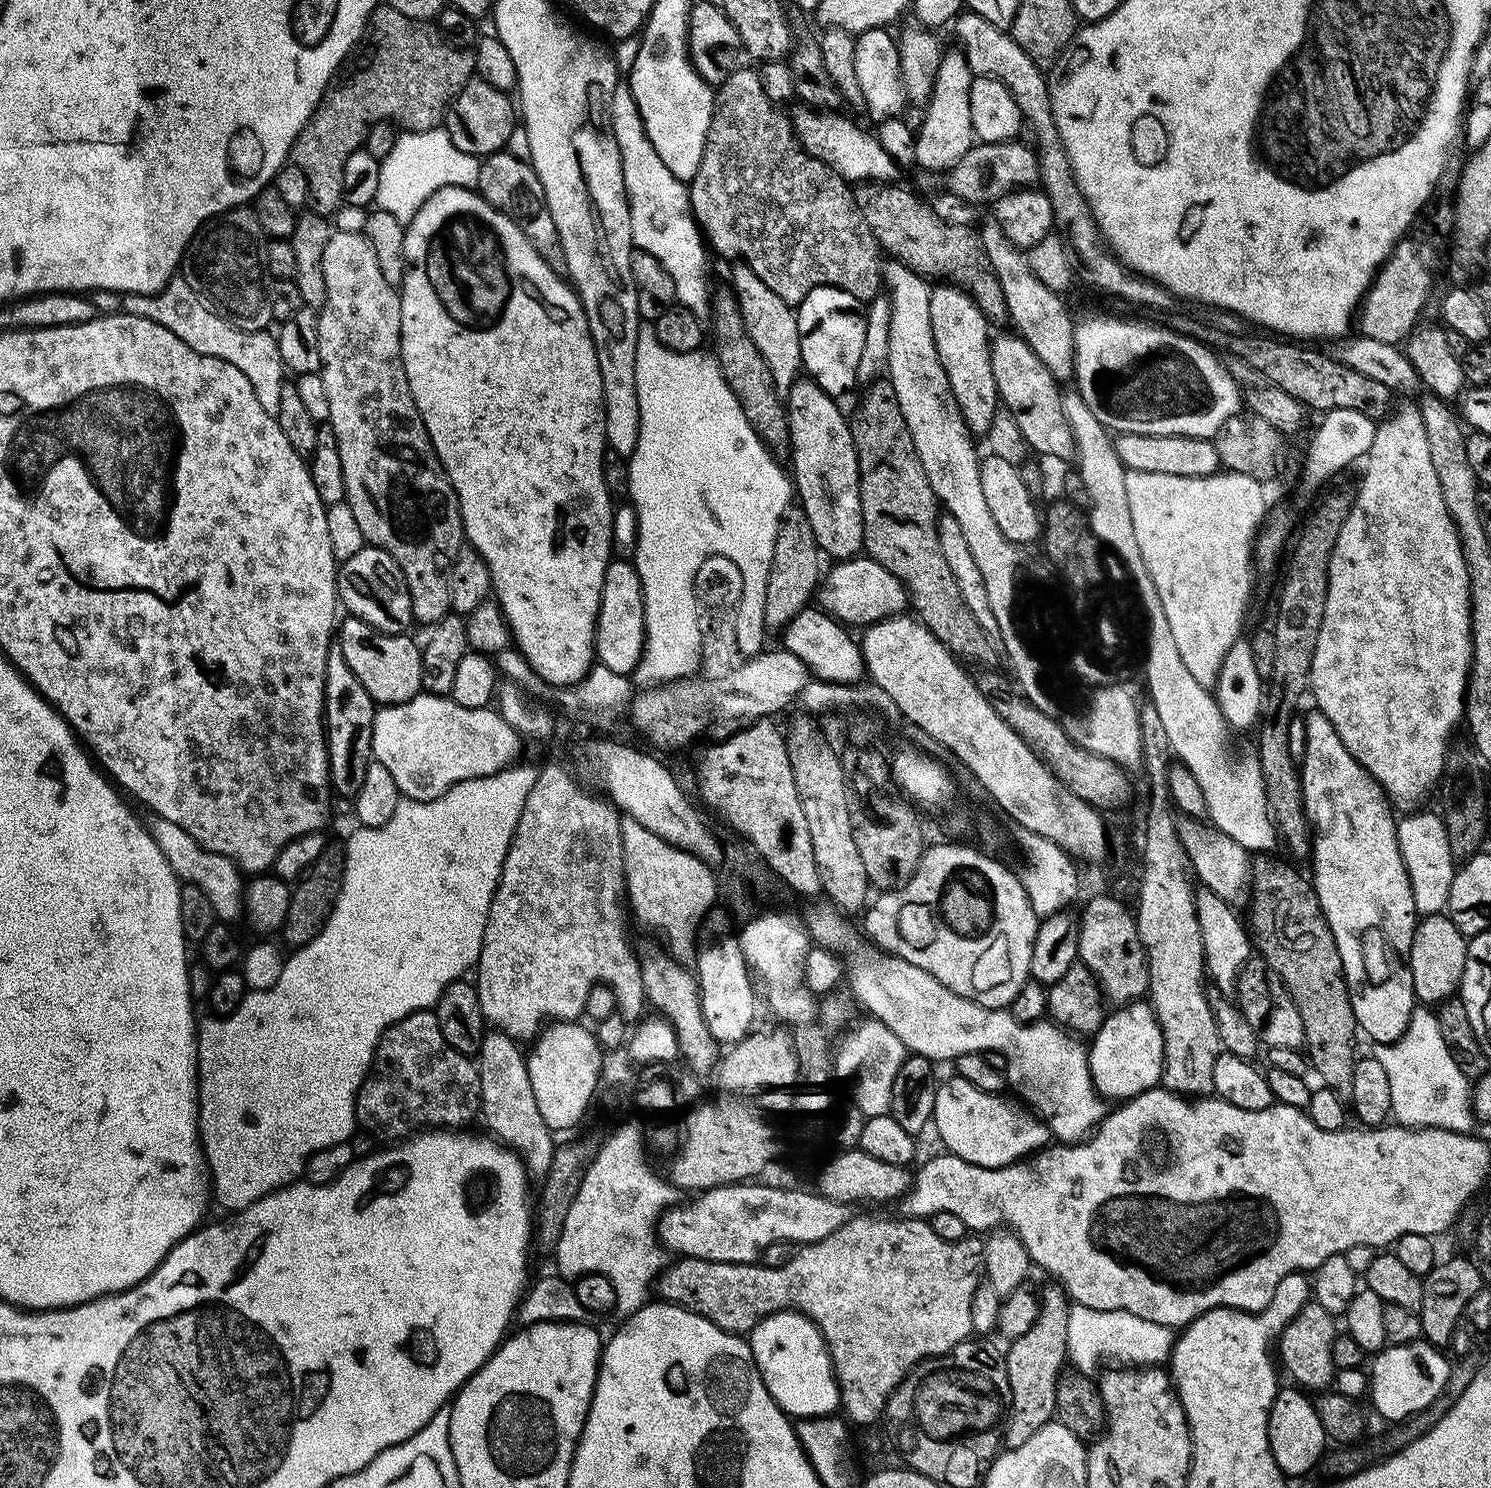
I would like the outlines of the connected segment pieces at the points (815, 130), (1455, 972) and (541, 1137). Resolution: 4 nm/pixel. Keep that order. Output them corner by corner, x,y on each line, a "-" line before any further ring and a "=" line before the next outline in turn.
801,107
801,112
794,116
794,127
801,144
812,156
818,157
849,182
892,182
897,179
898,165
896,160
883,148
882,142
876,134
868,133
866,129
859,128
848,116
839,116
836,110
813,110
811,107
=
1447,914
1417,919
1408,955
1408,965
1416,999
1421,1005
1439,1006
1459,993
1467,953
1468,940
1460,933
1458,926
1454,926
1454,922
=
488,1030
484,1033
484,1041
480,1044
478,1053
478,1067
480,1070
480,1111
482,1120
488,1123
487,1131
504,1147
512,1149
521,1160
524,1161
525,1168
533,1177
547,1177
552,1169
552,1159
556,1153
557,1141
552,1141
554,1132
548,1128
543,1121
542,1113
538,1110
537,1099
534,1098
534,1090
530,1084
530,1074
527,1070
527,1059
520,1054
521,1048
517,1041
506,1033
499,1030

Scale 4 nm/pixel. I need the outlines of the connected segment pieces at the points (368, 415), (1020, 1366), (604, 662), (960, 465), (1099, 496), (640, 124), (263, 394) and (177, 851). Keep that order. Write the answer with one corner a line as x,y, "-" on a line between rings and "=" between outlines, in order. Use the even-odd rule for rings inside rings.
333,231
330,242
326,242
326,250
322,254
322,274
326,274
326,302
318,312
319,374
330,402
327,423
332,425
338,442
338,454
342,454
342,474
346,478
346,503
350,506
350,510
354,510
354,519
358,522
365,541
371,547
385,548
394,558
394,562
398,562
398,566
406,578
406,586
410,590
412,615
415,623
417,625
433,626
450,612
452,563
456,561
458,550
465,547
466,537
464,535
462,514
460,513
460,500
456,496
454,486
449,482
440,460
436,457
436,451
432,448
428,431
418,414
418,406
414,406
414,398
410,394
408,383
406,382
406,370
404,369
402,350
400,349
400,323
402,322
400,293
397,285
386,280
386,274
382,272
382,266
378,264
378,254
374,254
374,246
368,241
363,232
346,234
345,232
=
1052,1287
1056,1288
1039,1293
1040,1313
1034,1326
1007,1345
1004,1365
1010,1378
1010,1398
1003,1425
1002,1444
1005,1449
1022,1446
1030,1434
1038,1434
1038,1430
1042,1430
1042,1426
1050,1423
1056,1415
1056,1384
1065,1371
1068,1359
1066,1328
1070,1297
1063,1287
=
619,558
608,565
600,590
600,612
596,616
594,656
598,664
616,674
631,677
646,651
644,631
644,595
640,592
640,579
635,563
=
912,428
910,434
915,452
923,462
923,470
930,482
932,492
943,509
945,506
944,510
949,516
960,524
960,530
968,544
970,554
982,573
988,604
998,624
998,636
1008,636
1006,646
1012,646
1012,644
1020,646
1010,622
1010,598
1012,598
1012,585
1015,583
1020,566
1018,565
1020,550
1017,545
1004,542
1004,535
997,530
997,523
991,517
990,506
983,497
980,454
976,452
974,446
976,442
972,433
968,428
-
998,542
1002,546
998,546
=
1075,390
1065,391
1062,398
1063,410
1067,414
1067,422
1071,428
1072,437
1075,438
1076,463
1079,464
1077,464
1078,471
1090,495
1091,502
1088,507
1089,531
1091,528
1102,541
1112,541
1110,543
1117,544
1122,549
1124,560
1130,563
1132,571
1139,577
1140,586
1144,592
1145,607
1151,609
1154,617
1160,618
1163,612
1157,590
1154,589
1145,562
1142,561
1136,540
1131,539
1133,526
1130,522
1129,502
1126,499
1124,476
1126,469
1117,458
1115,445
1112,443
1103,421
1098,416
1090,413
1090,408
1086,406
1086,402
1082,401
1080,392
=
623,90
617,91
615,96
612,98
610,102
610,119
612,122
612,132
616,136
616,141
618,142
618,146
620,147
620,157
622,158
622,174
624,175
624,185
626,186
626,190
628,191
628,209
630,210
630,218
632,221
630,222
630,230
632,231
632,243
635,245
637,249
641,252
650,252
654,254
656,258
660,262
662,262
665,269
667,269
670,274
672,281
674,282
674,286
676,287
676,298
677,301
683,307
691,308
693,312
700,314
703,313
703,308
707,306
709,307
710,298
708,302
708,256
704,253
704,248
706,249
706,240
702,235
702,229
699,224
696,222
696,217
692,212
692,201
690,199
689,189
686,187
685,181
679,180
678,178
674,178
674,174
670,174
670,170
666,166
666,162
662,162
662,158
658,154
658,150
653,146
650,138
648,137
648,130
644,126
644,118
640,115
640,105
636,103
635,95
631,91
=
177,274
165,286
163,292
152,292
149,296
123,297
123,307
135,316
150,318
150,322
158,322
158,326
166,326
170,334
178,334
190,350
198,350
198,354
206,354
214,358
222,358
222,362
230,362
230,366
238,366
242,374
254,386
254,394
258,402
262,402
262,410
275,414
278,411
278,398
286,381
286,369
278,354
275,335
271,331
243,332
230,322
223,320
211,308
208,301
194,290
194,286
183,275
=
153,815
151,819
152,821
147,821
146,824
148,833
154,838
158,850
162,850
162,854
170,862
177,880
184,884
198,886
202,890
202,894
206,894
206,898
210,898
216,915
221,921
233,922
232,920
238,919
239,916
241,919
245,915
246,880
235,862
222,854
214,854
210,850
206,850
197,840
190,838
190,834
186,834
186,830
182,830
182,826
174,826
174,822
157,815

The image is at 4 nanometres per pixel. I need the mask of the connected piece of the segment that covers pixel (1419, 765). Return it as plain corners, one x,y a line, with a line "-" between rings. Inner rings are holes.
1408,404
1401,412
1393,411
1383,422
1377,423
1374,446
1370,446
1366,463
1363,465
1364,477
1356,488
1356,503
1353,504
1346,522
1338,530
1338,538
1328,559
1328,589
1324,603
1322,626
1318,630
1318,642
1314,646
1314,658
1310,666
1308,682
1310,696
1316,699
1315,707
1338,730
1342,746
1354,754
1354,758
1371,774
1384,789
1389,805
1397,813
1412,814
1425,807
1424,799
1437,791
1444,779
1444,763
1448,749
1453,743
1452,731
1461,727
1466,716
1466,693
1468,674
1472,670
1472,622
1469,603
1469,580
1467,563
1464,561
1463,546
1456,524
1443,502
1442,489
1438,476
1430,462
1430,446
1427,444
1426,430
1417,405

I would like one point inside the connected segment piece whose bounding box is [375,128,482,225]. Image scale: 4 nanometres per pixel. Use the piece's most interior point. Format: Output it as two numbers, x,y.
421,163

